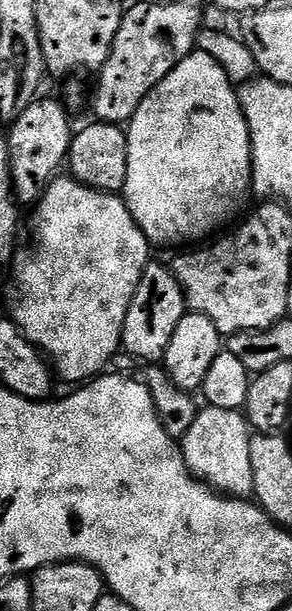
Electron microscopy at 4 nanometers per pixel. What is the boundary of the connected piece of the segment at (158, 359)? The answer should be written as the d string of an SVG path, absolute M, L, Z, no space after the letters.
M156 260L148 261L143 269L141 284L131 301L129 312L125 316L122 349L132 359L143 364L162 363L165 352L169 348L169 340L173 340L173 331L181 324L185 313L183 289L175 280L175 273L170 265L162 266Z

